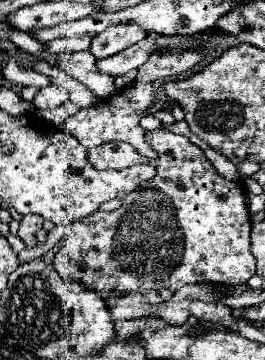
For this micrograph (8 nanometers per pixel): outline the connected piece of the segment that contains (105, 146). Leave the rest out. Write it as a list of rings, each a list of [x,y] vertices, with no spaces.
[[[106,141],[98,147],[88,149],[88,161],[96,171],[120,171],[138,163],[146,163],[142,155],[124,141]]]

